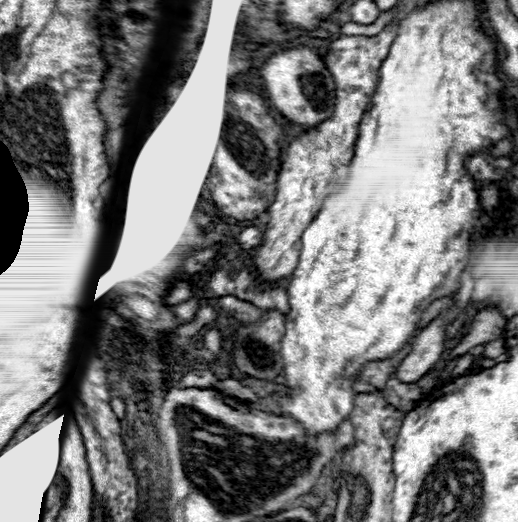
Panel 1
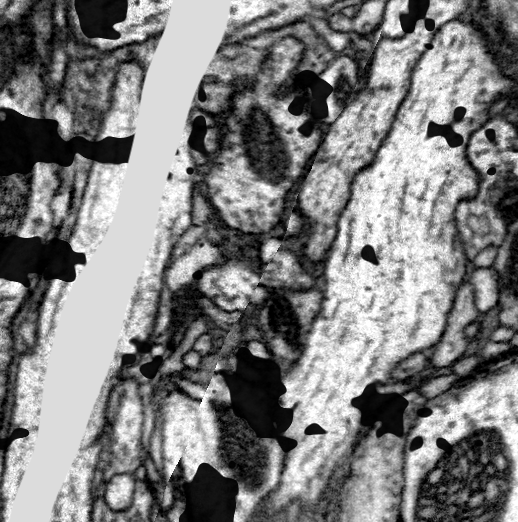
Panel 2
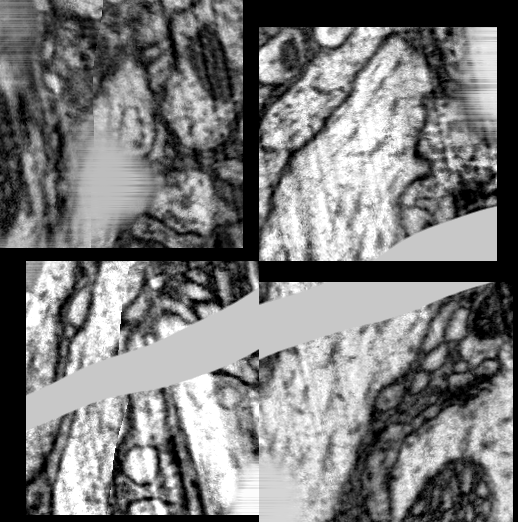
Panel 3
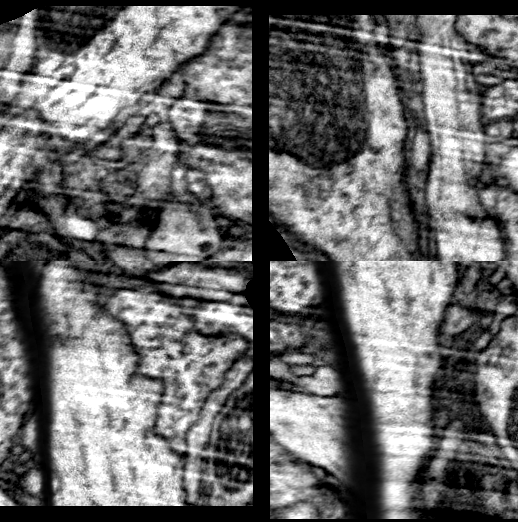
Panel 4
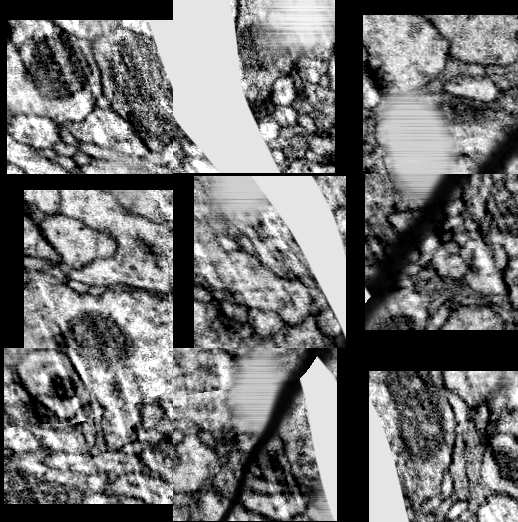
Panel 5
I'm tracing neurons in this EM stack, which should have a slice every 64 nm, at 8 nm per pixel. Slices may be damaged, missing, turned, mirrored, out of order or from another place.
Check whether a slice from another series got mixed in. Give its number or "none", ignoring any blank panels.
5

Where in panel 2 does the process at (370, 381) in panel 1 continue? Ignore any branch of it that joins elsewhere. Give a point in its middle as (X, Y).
(412, 367)

